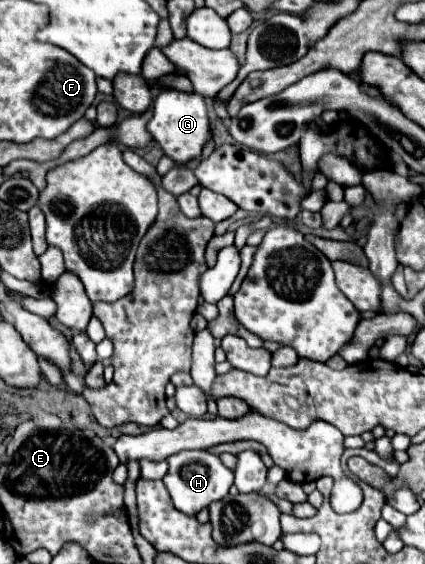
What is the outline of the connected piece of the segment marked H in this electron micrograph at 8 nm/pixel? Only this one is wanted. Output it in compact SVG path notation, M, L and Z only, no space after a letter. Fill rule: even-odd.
M198 449L198 451L180 451L170 455L168 459L168 473L164 475L164 485L170 491L170 497L174 501L174 507L182 513L188 515L196 515L202 507L208 507L212 501L224 497L234 481L234 475L228 467L222 465L222 461L218 459L218 455L208 453L206 449Z

